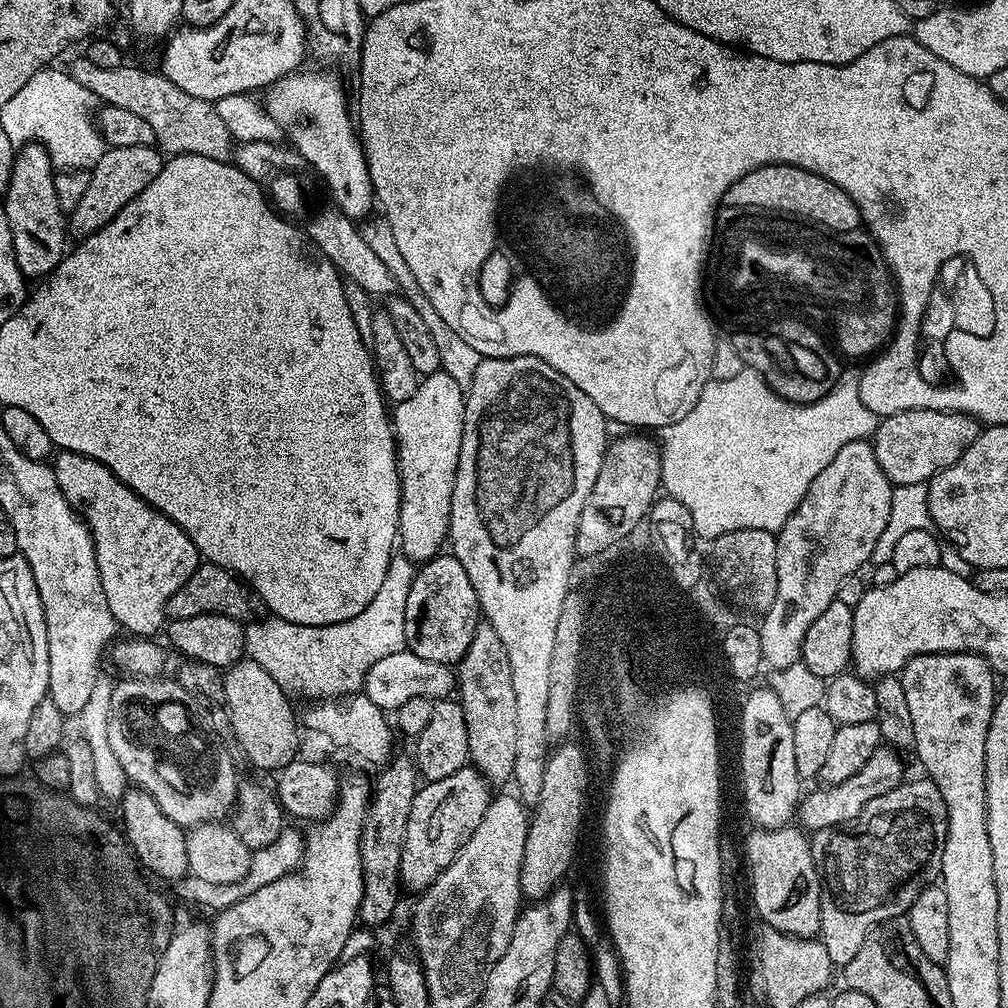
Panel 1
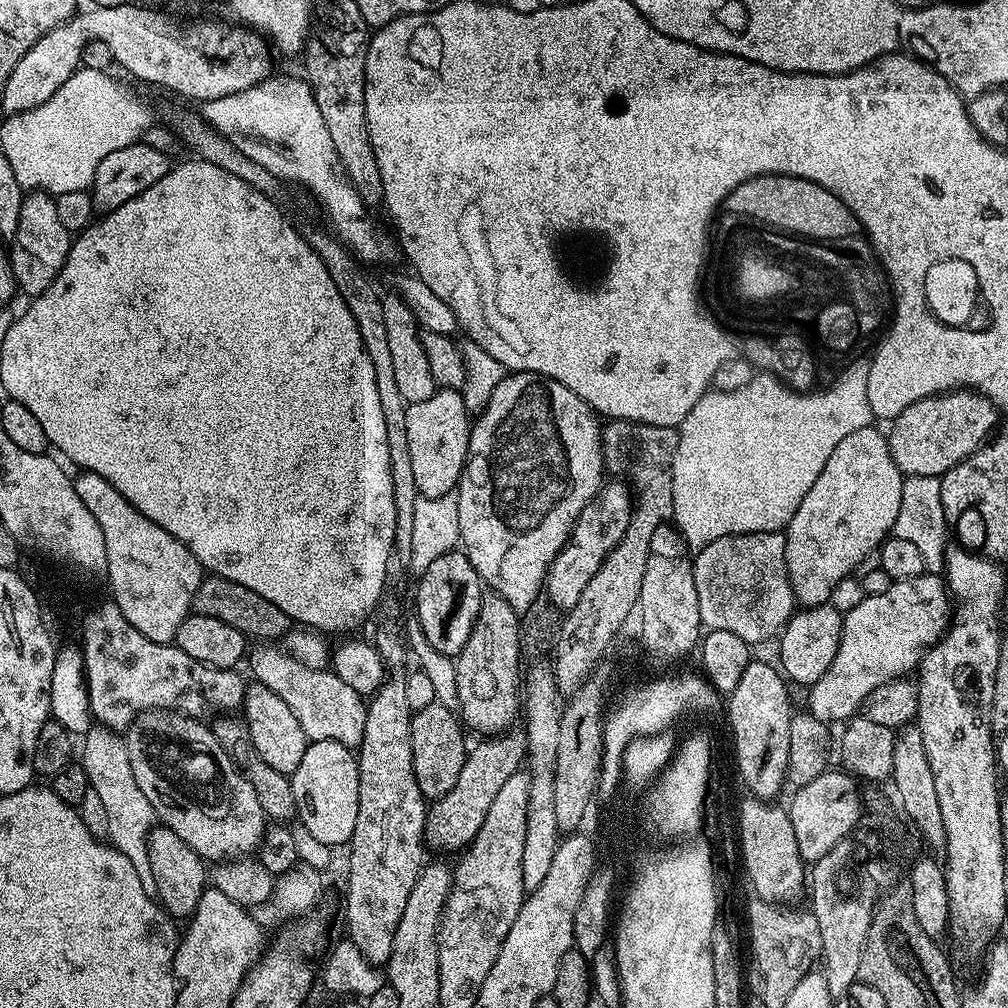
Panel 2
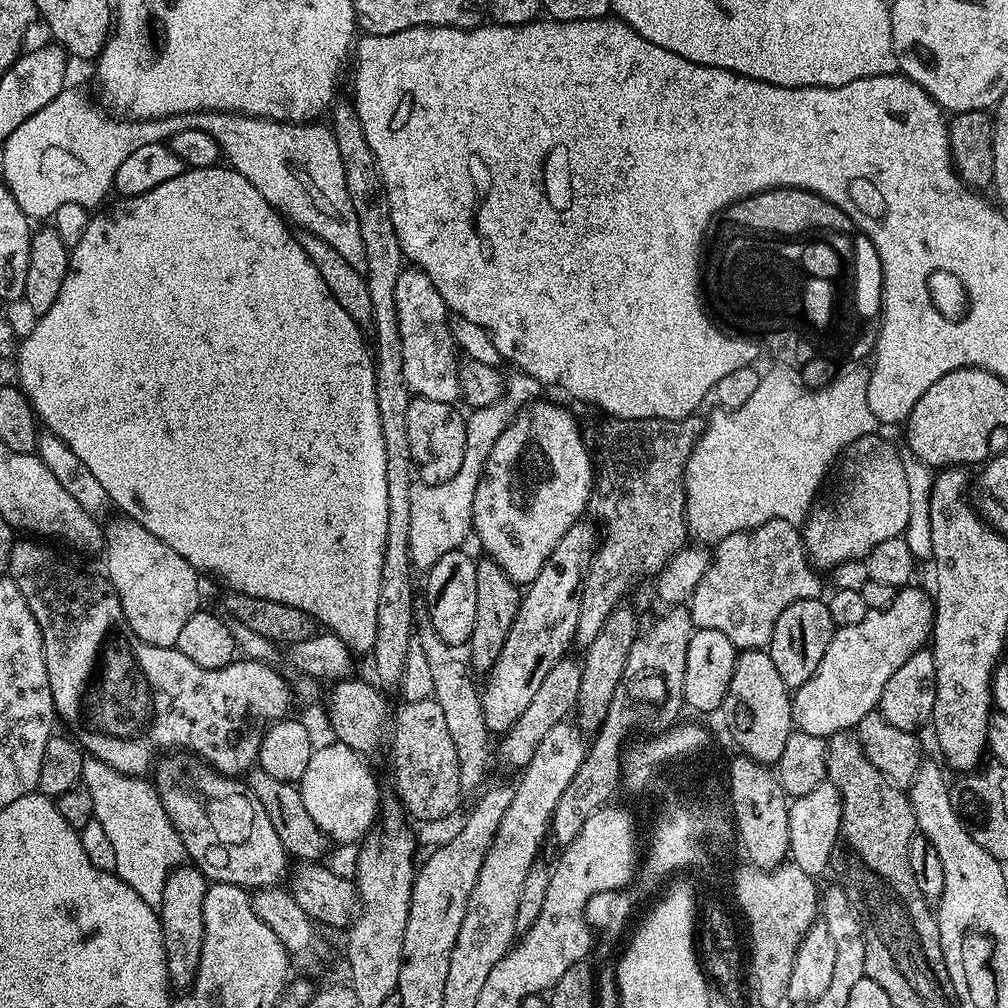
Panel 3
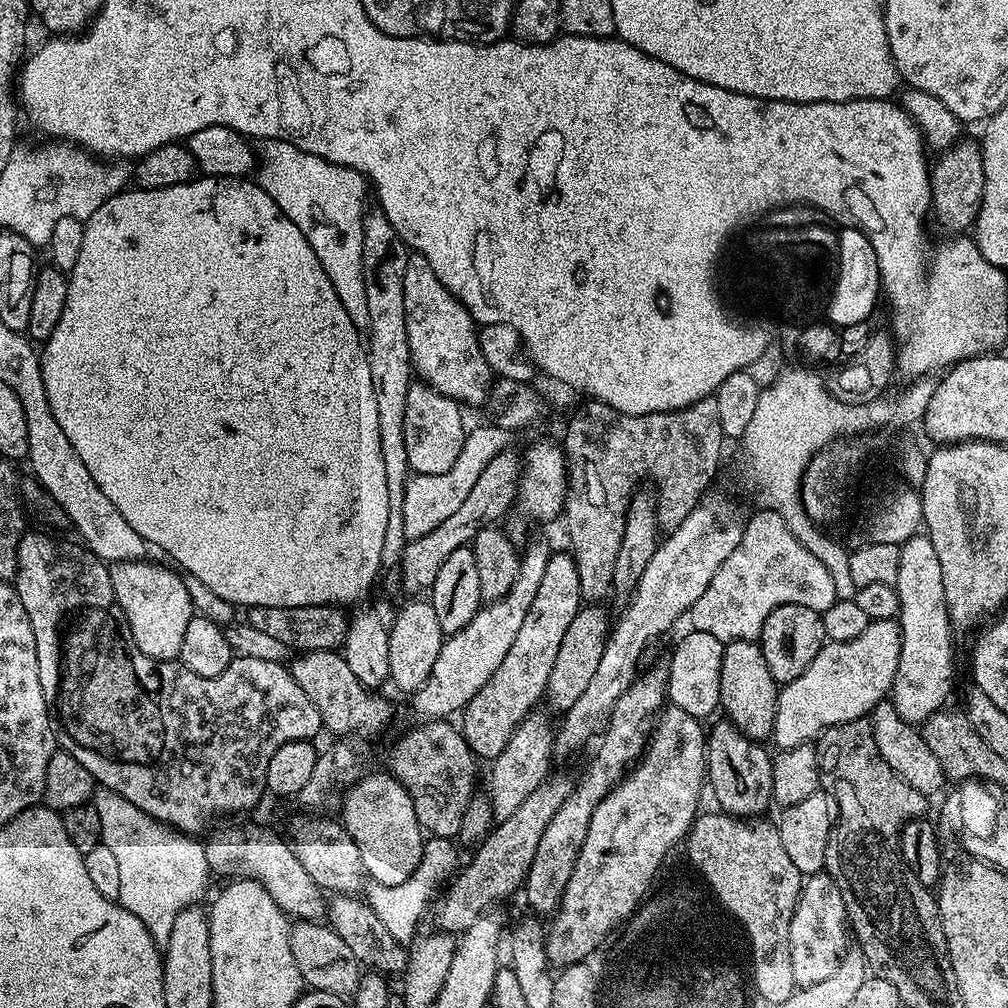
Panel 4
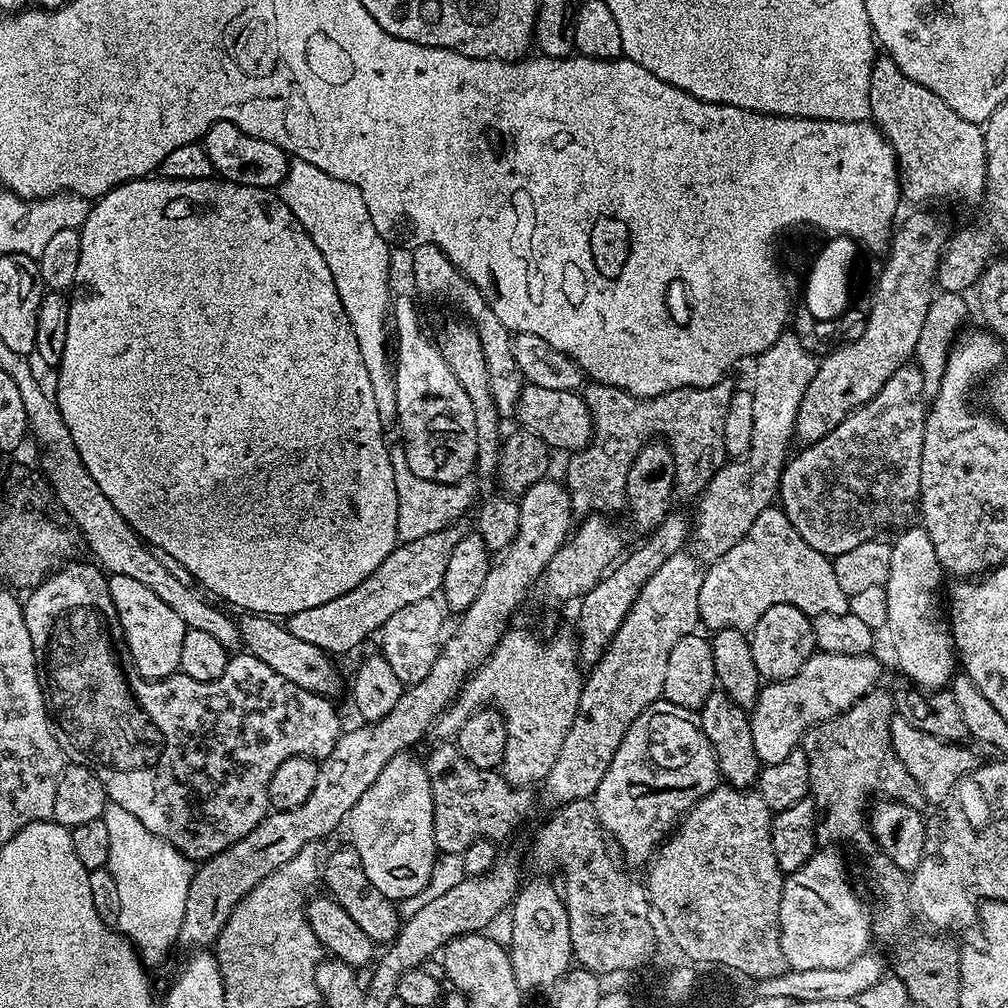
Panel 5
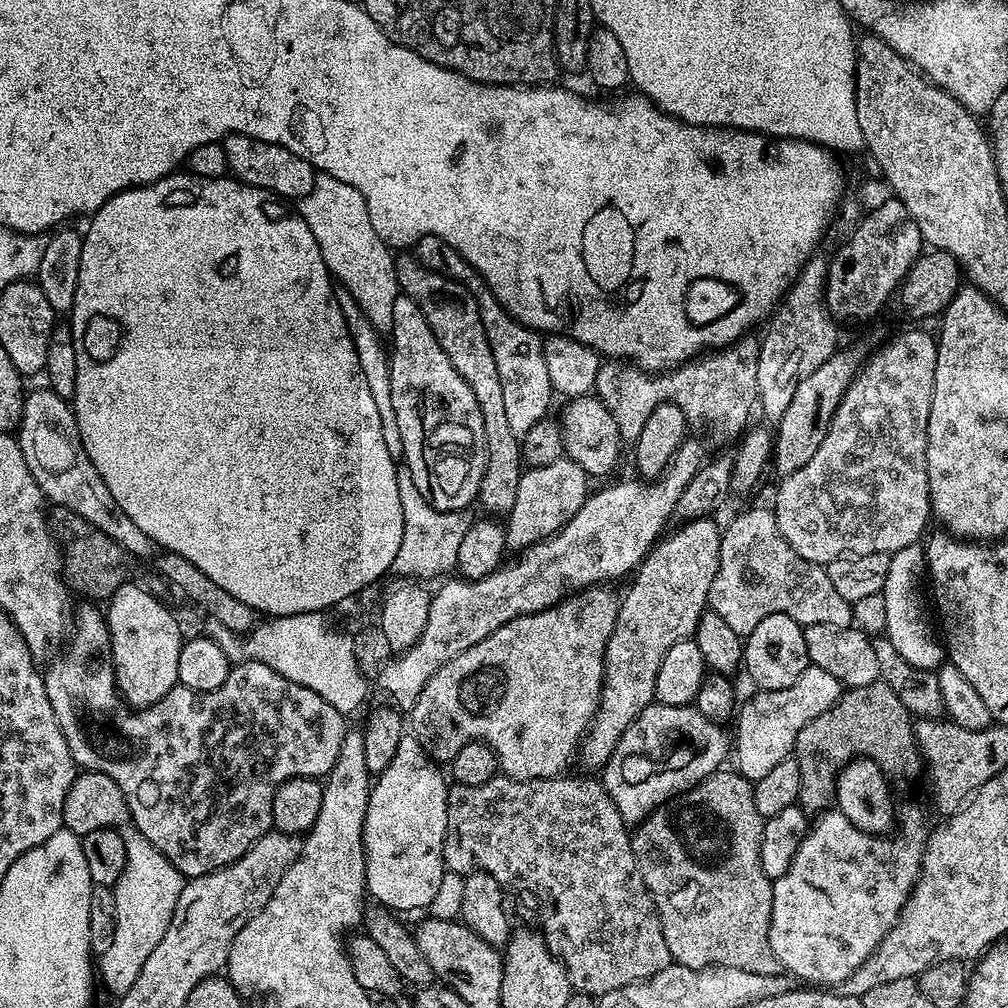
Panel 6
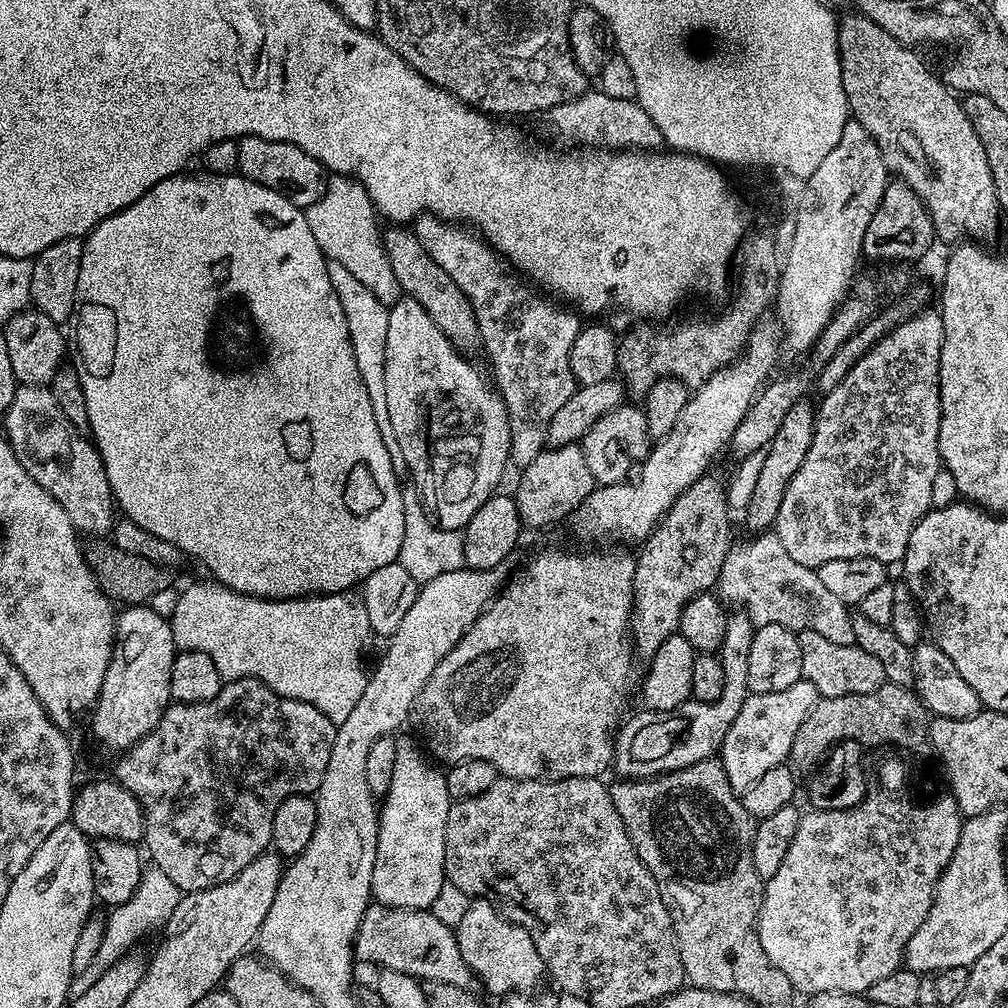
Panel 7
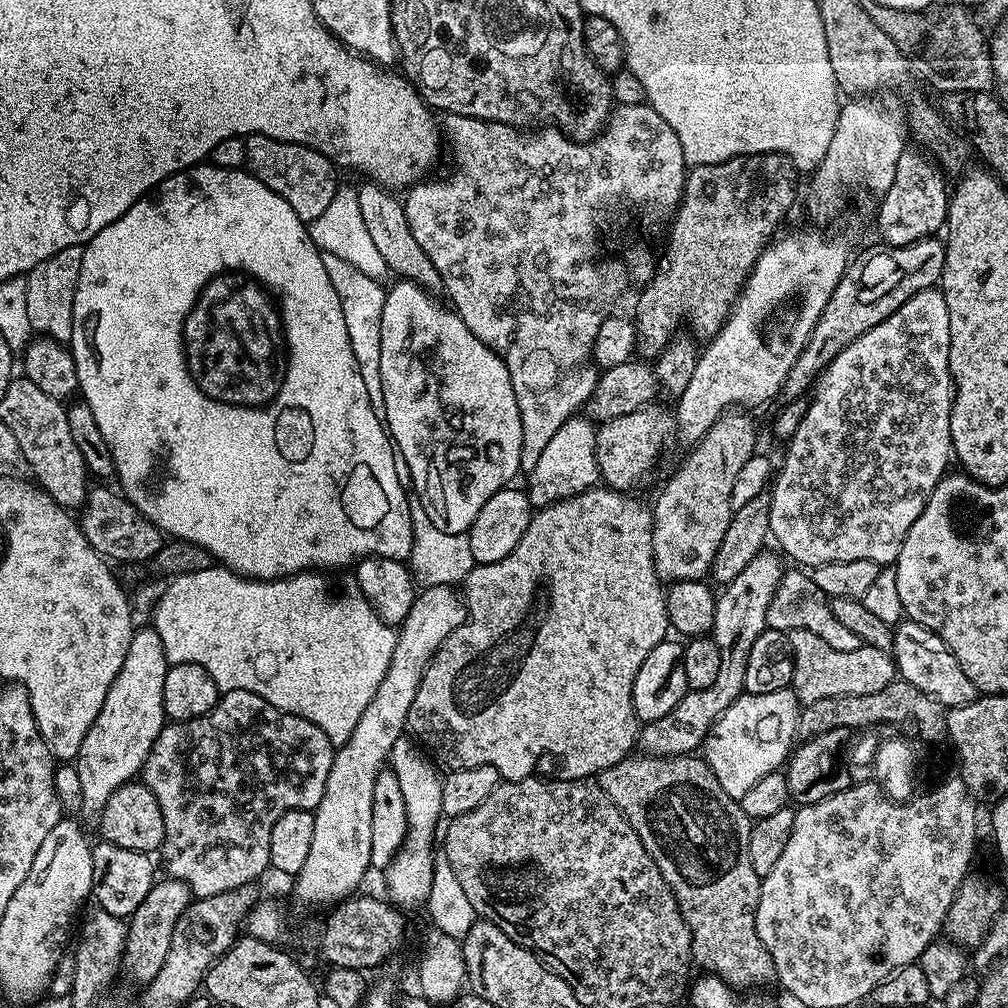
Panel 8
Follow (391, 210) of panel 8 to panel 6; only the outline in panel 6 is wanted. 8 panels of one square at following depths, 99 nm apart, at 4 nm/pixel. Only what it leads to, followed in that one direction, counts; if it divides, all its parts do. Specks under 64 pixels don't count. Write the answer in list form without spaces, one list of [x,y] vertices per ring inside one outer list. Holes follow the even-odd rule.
[[[400,254],[395,257],[396,287],[410,298],[422,310],[426,326],[434,330],[438,346],[450,358],[450,366],[462,374],[466,386],[478,401],[478,410],[482,410],[482,430],[486,430],[486,470],[482,474],[478,504],[488,514],[507,514],[514,506],[514,494],[518,494],[518,482],[522,471],[520,454],[521,437],[510,430],[506,415],[506,406],[502,395],[502,382],[498,382],[498,365],[494,362],[494,350],[486,338],[486,326],[482,326],[480,307],[472,292],[456,280],[451,280],[441,272],[430,270],[412,254]]]

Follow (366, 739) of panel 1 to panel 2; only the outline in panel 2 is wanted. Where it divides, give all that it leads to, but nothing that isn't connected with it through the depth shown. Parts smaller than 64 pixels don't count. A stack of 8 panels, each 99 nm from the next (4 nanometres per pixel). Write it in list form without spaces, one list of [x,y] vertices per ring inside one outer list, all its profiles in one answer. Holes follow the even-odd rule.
[[[270,642],[257,643],[246,656],[252,677],[257,683],[278,694],[286,706],[294,711],[294,718],[301,723],[302,732],[310,742],[336,741],[351,748],[359,747],[365,730],[365,699],[351,689],[342,678],[329,669],[314,669],[298,662],[283,647]]]

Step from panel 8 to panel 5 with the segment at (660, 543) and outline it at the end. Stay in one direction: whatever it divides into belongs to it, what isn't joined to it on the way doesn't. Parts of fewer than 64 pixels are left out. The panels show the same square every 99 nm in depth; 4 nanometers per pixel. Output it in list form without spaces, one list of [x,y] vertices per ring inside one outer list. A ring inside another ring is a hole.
[[[681,550],[659,566],[650,580],[642,586],[633,606],[626,614],[625,620],[618,627],[608,644],[608,648],[601,654],[596,664],[591,665],[584,685],[578,698],[578,714],[562,741],[562,750],[558,750],[558,758],[554,758],[554,766],[550,766],[550,774],[542,781],[544,796],[552,806],[569,804],[575,800],[586,800],[595,796],[602,778],[606,778],[606,770],[610,770],[610,762],[614,762],[614,750],[622,746],[622,738],[626,730],[655,700],[661,699],[666,686],[666,665],[670,662],[670,650],[678,638],[686,638],[697,631],[700,624],[698,614],[698,590],[702,590],[705,569],[701,561],[691,551]]]

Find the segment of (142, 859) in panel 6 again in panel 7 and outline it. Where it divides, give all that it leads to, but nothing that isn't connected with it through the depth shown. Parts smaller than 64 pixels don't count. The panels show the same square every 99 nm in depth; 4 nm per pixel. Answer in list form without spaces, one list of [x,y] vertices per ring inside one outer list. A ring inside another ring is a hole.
[[[154,866],[145,867],[140,873],[139,880],[136,881],[132,897],[124,904],[115,905],[109,911],[112,913],[107,913],[102,946],[99,947],[98,954],[91,959],[90,966],[82,973],[73,975],[71,995],[77,996],[83,994],[85,990],[90,990],[90,986],[94,986],[94,982],[98,982],[98,978],[102,978],[102,974],[106,974],[106,970],[110,970],[110,966],[117,964],[135,949],[132,947],[143,936],[150,935],[155,928],[156,931],[163,929],[164,925],[168,923],[170,914],[174,914],[174,906],[178,906],[181,895],[180,888],[174,886],[174,882],[170,882],[170,878],[166,878],[166,874],[162,874],[162,870],[158,870]]]

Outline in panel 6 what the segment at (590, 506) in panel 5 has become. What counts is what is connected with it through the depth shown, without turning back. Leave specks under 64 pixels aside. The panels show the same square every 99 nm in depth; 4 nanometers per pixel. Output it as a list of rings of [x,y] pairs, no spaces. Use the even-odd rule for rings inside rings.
[[[752,334],[742,336],[733,344],[727,344],[725,348],[709,350],[684,364],[679,364],[676,368],[669,368],[668,371],[659,374],[645,372],[644,369],[627,360],[605,359],[598,370],[594,395],[606,406],[606,410],[614,414],[614,422],[618,422],[621,441],[635,442],[638,434],[642,434],[642,426],[646,426],[646,418],[650,418],[650,410],[663,404],[673,404],[678,406],[678,410],[682,410],[682,414],[689,422],[705,420],[714,443],[731,445],[749,427],[748,419],[752,416],[752,407],[755,409],[758,404],[756,387],[760,340],[754,337],[755,335]]]

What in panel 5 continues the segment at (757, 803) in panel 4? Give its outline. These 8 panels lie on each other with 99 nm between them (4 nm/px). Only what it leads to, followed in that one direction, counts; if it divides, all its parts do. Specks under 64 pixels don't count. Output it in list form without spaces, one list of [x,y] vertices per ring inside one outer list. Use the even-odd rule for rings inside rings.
[[[717,690],[702,702],[698,709],[698,719],[710,746],[716,755],[721,781],[730,788],[751,789],[760,776],[762,767],[758,750],[754,750],[752,717],[749,709],[738,706],[730,694]]]

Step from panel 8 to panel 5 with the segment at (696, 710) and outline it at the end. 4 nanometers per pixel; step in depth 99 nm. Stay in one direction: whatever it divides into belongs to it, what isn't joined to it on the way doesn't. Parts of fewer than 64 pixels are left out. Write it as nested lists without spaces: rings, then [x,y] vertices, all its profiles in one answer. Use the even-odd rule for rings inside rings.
[[[661,698],[634,718],[622,738],[622,746],[614,750],[614,762],[610,762],[610,770],[606,770],[606,778],[602,778],[591,802],[596,807],[600,827],[611,837],[615,847],[624,851],[627,863],[644,866],[680,823],[684,813],[720,783],[716,755],[697,713]]]

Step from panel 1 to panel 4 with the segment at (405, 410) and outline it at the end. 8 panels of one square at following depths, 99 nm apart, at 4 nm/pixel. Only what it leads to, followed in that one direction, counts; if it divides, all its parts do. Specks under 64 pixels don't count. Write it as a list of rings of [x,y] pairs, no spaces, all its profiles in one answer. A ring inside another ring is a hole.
[[[413,382],[406,397],[406,458],[409,469],[422,475],[445,475],[464,445],[466,427],[461,405],[429,384]]]

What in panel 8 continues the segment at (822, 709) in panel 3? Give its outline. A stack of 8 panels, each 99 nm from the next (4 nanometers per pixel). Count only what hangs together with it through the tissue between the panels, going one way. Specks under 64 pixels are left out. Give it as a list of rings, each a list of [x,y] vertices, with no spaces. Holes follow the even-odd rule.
[[[791,687],[773,690],[771,694],[750,694],[745,692],[714,722],[708,737],[702,745],[702,758],[714,770],[718,786],[739,800],[742,794],[761,780],[766,774],[781,771],[793,751],[792,736],[797,735],[796,720],[800,717],[802,705],[796,699]]]

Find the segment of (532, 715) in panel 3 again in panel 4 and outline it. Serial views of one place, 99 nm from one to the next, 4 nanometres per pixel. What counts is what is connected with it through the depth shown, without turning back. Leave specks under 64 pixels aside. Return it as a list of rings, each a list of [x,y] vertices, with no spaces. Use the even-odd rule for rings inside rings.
[[[598,604],[582,606],[570,622],[569,629],[562,636],[562,643],[558,648],[558,655],[554,660],[545,692],[547,699],[552,699],[552,708],[557,714],[568,712],[570,706],[574,706],[578,698],[582,698],[587,683],[594,678],[594,673],[598,670],[602,650],[605,649],[605,642],[610,631],[610,618],[608,620],[600,607],[602,606]]]

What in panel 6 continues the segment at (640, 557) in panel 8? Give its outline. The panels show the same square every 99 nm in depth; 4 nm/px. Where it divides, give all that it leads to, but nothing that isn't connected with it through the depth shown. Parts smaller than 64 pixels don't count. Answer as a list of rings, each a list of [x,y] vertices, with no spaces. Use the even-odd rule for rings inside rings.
[[[608,586],[582,588],[579,592],[565,596],[564,599],[559,600],[557,604],[546,610],[519,616],[506,622],[506,626],[498,626],[498,630],[494,630],[494,634],[490,634],[486,638],[482,638],[482,642],[470,646],[470,650],[462,650],[462,654],[458,654],[458,658],[450,658],[450,662],[446,662],[446,666],[442,666],[442,670],[438,670],[428,679],[422,694],[416,699],[416,705],[410,710],[410,716],[412,716],[412,724],[410,720],[411,735],[415,736],[419,744],[424,747],[426,754],[435,757],[437,755],[436,744],[451,742],[452,712],[458,711],[459,708],[465,708],[468,712],[476,712],[472,716],[471,735],[490,745],[498,758],[500,772],[503,775],[510,777],[511,780],[551,780],[561,775],[567,769],[564,767],[577,755],[580,741],[584,739],[588,727],[592,725],[592,719],[600,705],[602,682],[604,681],[604,655],[606,654],[606,646],[610,642],[610,634],[614,634],[614,622],[618,618],[621,602],[621,597],[615,596],[610,589],[611,587]]]

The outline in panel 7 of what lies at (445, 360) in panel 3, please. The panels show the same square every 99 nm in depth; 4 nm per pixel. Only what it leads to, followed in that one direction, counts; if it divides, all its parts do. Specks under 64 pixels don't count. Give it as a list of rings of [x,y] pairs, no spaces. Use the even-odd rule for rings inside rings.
[[[431,214],[416,217],[414,231],[418,242],[422,242],[422,250],[426,250],[426,254],[430,254],[430,258],[434,258],[434,262],[438,262],[438,266],[442,266],[442,270],[446,270],[446,274],[450,274],[454,282],[458,282],[458,290],[466,294],[474,310],[483,351],[488,351],[488,360],[492,363],[493,374],[496,375],[495,387],[504,397],[504,405],[508,411],[512,431],[508,458],[513,469],[516,467],[516,470],[522,470],[530,466],[530,462],[534,462],[534,458],[538,458],[538,454],[544,451],[544,429],[547,428],[550,418],[554,418],[554,414],[566,403],[566,398],[570,398],[578,387],[568,359],[570,346],[574,346],[574,338],[578,338],[582,327],[581,317],[564,306],[551,308],[547,299],[540,300],[541,293],[535,287],[527,283],[519,284],[515,275],[507,276],[503,272],[503,268],[506,268],[505,261],[493,252],[489,244],[477,238],[471,231]]]

